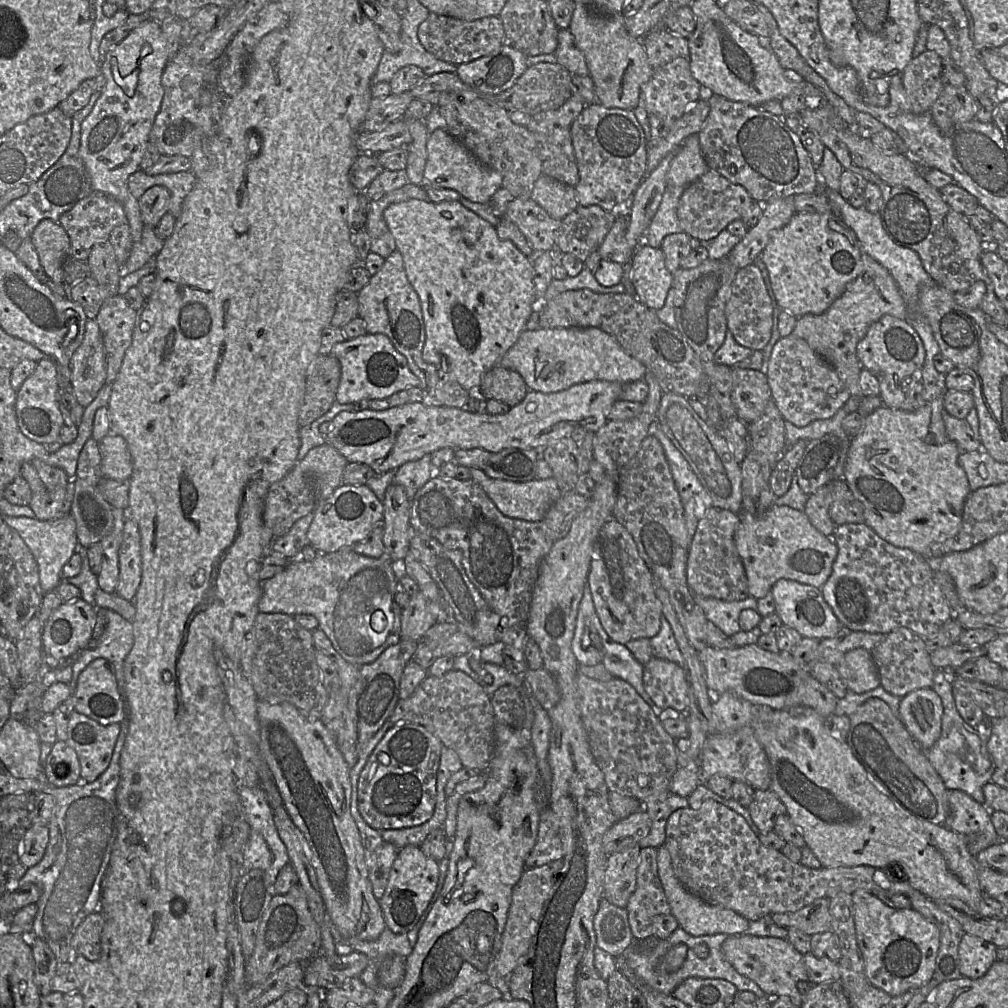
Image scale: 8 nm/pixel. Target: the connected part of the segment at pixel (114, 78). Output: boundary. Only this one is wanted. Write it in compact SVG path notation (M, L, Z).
M146 20L109 50L101 63L106 84L92 111L81 125L79 154L94 193L104 193L120 202L134 243L142 237L144 223L138 200L128 189L128 178L140 169L150 142L150 132L164 96L162 75L168 62L168 43L161 23Z

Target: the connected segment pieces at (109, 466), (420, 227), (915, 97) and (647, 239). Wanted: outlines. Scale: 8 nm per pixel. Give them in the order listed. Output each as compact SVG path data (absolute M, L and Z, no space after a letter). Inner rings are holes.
M117 434L105 436L99 443L99 452L102 478L129 480L132 474L132 457L122 436Z
M411 199L389 205L383 212L383 218L394 237L396 250L403 257L407 279L419 297L425 327L425 343L422 349L423 360L436 366L439 370L441 359L445 357L448 361L448 373L450 377L455 379L464 389L468 390L470 395L477 394L482 375L499 364L504 354L516 343L521 332L526 329L526 323L532 311L537 306L540 307L541 301L536 300L535 297L533 258L526 257L510 240L500 239L494 226L464 207L460 201L435 203L432 201Z
M925 50L908 63L902 74L902 81L912 112L923 114L931 111L947 84L943 59L936 52Z
M666 186L659 207L652 218L641 245L661 247L665 236L682 232L677 217L677 206L685 187Z

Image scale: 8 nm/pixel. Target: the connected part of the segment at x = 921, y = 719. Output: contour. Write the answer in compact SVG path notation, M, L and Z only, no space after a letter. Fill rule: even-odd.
M932 688L914 690L899 705L901 721L922 749L932 747L941 736L942 701Z

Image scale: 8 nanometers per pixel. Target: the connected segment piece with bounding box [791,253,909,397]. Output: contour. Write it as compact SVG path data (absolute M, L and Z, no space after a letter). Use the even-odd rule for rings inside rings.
M864 253L860 273L847 284L842 295L822 314L797 317L791 334L804 339L815 353L834 368L851 395L864 397L859 382L863 365L857 356L857 345L869 327L884 315L909 319L909 308L891 273Z

